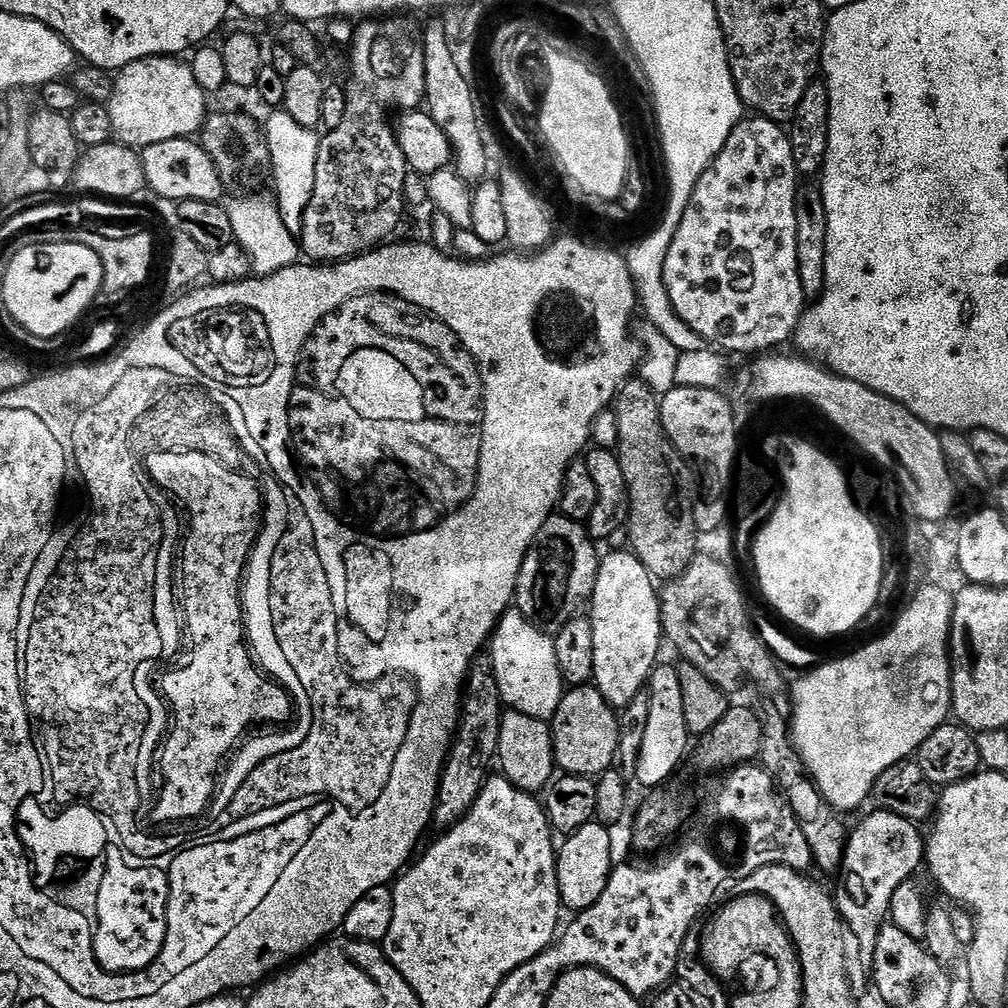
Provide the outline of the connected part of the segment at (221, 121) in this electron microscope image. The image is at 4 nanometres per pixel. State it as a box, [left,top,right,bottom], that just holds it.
[198,112,271,190]

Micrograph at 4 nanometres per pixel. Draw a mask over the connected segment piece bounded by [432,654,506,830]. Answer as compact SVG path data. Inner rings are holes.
M481 654L473 660L472 669L468 671L468 679L462 693L460 722L452 737L452 746L448 750L448 758L444 761L444 769L440 775L440 793L436 799L436 809L432 819L437 825L441 824L441 829L447 830L462 818L466 818L466 814L470 814L470 810L475 806L482 786L488 781L490 775L488 767L491 764L493 767L498 760L496 751L498 750L498 738L502 730L502 718L505 711L506 708L501 701L498 690L498 678L492 669L491 659L487 655Z

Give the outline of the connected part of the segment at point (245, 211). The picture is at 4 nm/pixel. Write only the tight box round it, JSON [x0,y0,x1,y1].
[227,194,302,277]

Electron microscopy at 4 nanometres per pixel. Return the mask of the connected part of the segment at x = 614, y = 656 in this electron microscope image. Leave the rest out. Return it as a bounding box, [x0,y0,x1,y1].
[590,550,664,710]

